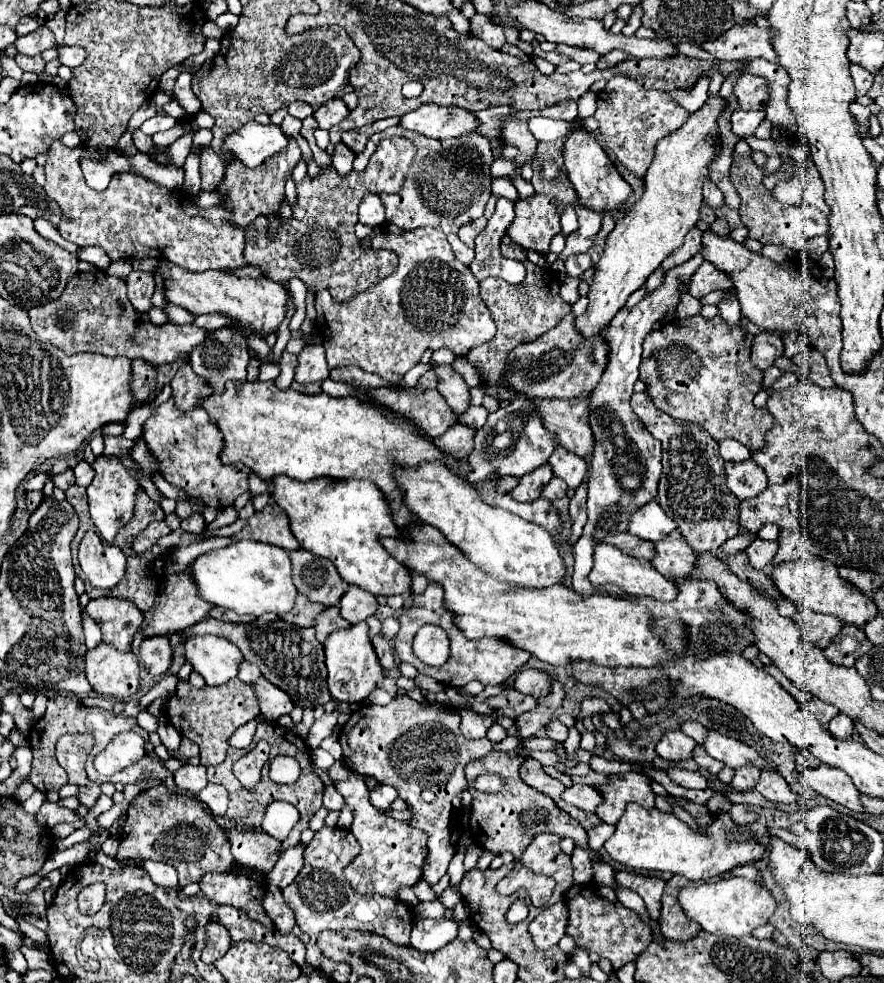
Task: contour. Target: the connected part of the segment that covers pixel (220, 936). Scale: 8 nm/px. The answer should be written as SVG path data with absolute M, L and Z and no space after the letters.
M218 922L206 924L206 946L202 950L202 962L212 964L216 958L220 958L230 948L230 938L224 926Z

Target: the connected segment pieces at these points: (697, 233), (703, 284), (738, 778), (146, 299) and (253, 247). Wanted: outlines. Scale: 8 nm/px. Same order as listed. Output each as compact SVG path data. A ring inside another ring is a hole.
M692 228L688 232L688 236L684 238L684 244L680 248L676 248L676 252L672 252L664 262L662 262L662 268L668 270L668 268L674 268L686 260L690 260L698 250L700 250L700 244L702 244L702 232L704 228Z
M704 262L698 268L698 272L692 276L688 292L694 298L702 298L702 296L706 296L708 292L714 292L714 290L732 290L732 282L728 280L726 272L720 272L710 262Z
M748 764L748 768L738 768L734 778L732 778L732 786L738 790L750 790L756 786L760 776L760 768L752 768L752 764Z
M130 272L126 278L128 298L138 312L148 312L152 308L154 294L154 276L152 272Z
M394 136L394 138L384 138L380 140L376 152L368 162L368 168L364 172L350 172L348 176L338 176L336 170L324 170L320 172L314 180L306 178L306 188L298 188L298 204L294 206L294 218L290 224L282 222L280 230L274 240L266 238L266 226L268 220L264 216L258 216L248 228L246 228L246 248L244 248L244 258L248 266L260 268L264 278L270 278L274 282L288 282L290 278L300 278L306 282L306 286L314 286L316 290L328 288L336 304L344 304L352 298L356 298L360 292L366 292L376 280L382 280L384 276L390 276L398 268L398 256L388 250L362 250L358 238L354 236L354 226L358 222L358 204L362 198L374 190L386 190L388 194L400 192L406 180L406 172L410 164L414 162L416 156L416 146L412 140Z

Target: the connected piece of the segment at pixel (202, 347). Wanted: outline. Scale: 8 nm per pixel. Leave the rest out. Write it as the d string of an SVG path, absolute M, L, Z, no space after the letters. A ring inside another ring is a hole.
M228 328L208 332L206 340L202 344L198 344L198 348L194 348L190 354L190 364L192 364L194 372L208 382L208 386L212 388L212 394L224 392L226 382L246 382L246 368L248 368L250 360L252 358L250 358L246 340Z

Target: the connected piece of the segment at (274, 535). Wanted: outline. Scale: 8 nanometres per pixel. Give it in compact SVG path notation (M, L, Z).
M268 504L264 510L256 512L248 524L234 536L236 540L256 540L274 546L282 546L284 550L298 550L300 544L294 540L288 528L288 516L276 508L276 504Z

